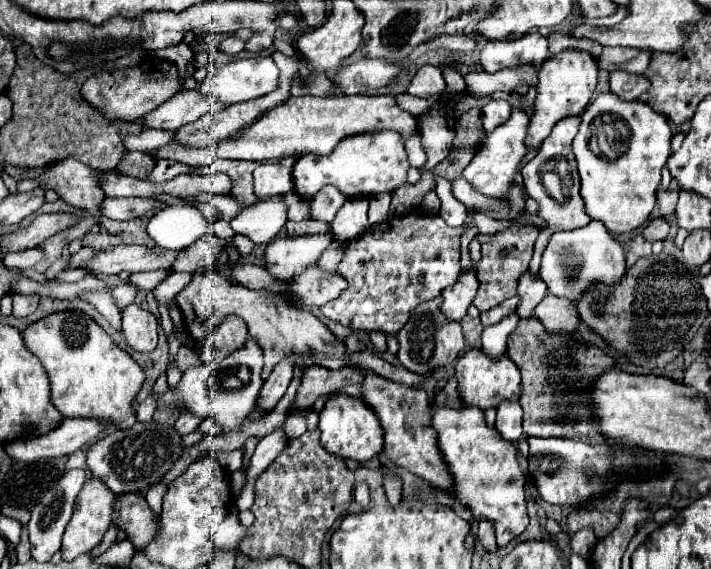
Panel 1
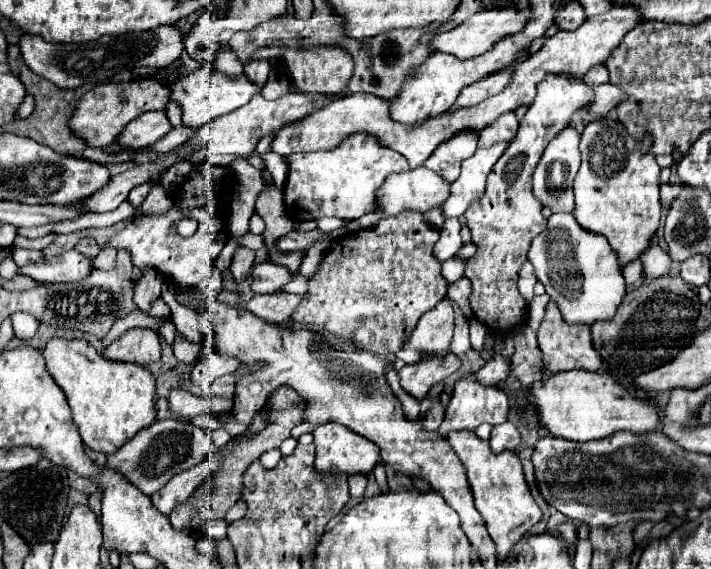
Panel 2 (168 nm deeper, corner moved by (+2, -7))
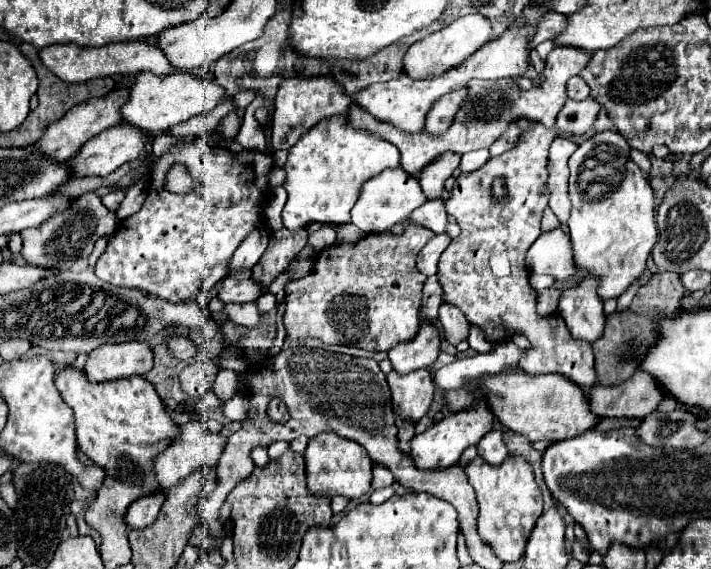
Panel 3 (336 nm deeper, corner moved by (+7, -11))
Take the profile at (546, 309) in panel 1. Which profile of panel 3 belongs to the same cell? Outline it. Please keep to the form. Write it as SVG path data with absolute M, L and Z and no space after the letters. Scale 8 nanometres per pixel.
M529 121L529 129L521 133L517 145L505 155L491 157L481 169L469 175L459 175L451 197L447 199L447 211L453 215L461 227L459 237L451 241L447 251L439 261L439 283L445 291L445 301L457 305L471 325L477 325L489 343L501 343L511 339L515 333L525 335L533 349L519 361L520 367L529 374L561 373L575 379L581 387L591 387L595 383L593 351L585 341L575 341L569 337L569 329L559 313L547 317L537 317L535 313L535 289L529 285L529 273L525 267L525 253L529 245L541 233L541 215L547 207L545 195L545 175L547 175L547 151L553 143L557 131L545 127L539 121Z

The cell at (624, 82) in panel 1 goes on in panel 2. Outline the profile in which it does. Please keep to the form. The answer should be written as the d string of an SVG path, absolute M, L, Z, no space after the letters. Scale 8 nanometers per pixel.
M612 83L598 85L598 87L594 87L594 97L590 99L590 103L586 107L594 117L606 117L608 111L618 105L618 99L622 95L624 95L624 91Z

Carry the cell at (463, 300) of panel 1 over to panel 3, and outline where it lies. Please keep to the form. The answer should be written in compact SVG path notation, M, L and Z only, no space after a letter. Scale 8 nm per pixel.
M425 321L421 325L421 331L409 343L401 343L389 351L389 361L393 363L393 369L401 375L431 367L439 357L439 345L441 337L437 327Z

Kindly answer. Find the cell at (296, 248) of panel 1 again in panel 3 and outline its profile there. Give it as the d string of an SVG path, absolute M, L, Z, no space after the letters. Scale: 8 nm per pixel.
M225 277L223 289L219 291L217 297L223 303L249 303L249 301L257 301L263 293L265 293L263 285L257 283L255 279L237 281L233 277Z

